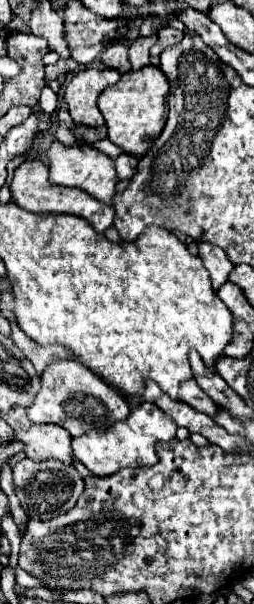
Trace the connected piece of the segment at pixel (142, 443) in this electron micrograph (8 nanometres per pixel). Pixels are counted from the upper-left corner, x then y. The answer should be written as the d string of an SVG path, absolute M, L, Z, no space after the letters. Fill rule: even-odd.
M143 402L141 406L131 410L127 420L115 422L107 432L91 430L79 438L73 438L73 454L87 466L93 476L111 476L121 468L141 468L157 464L159 458L155 452L155 444L173 440L175 432L177 426L169 416L165 416L151 402Z

